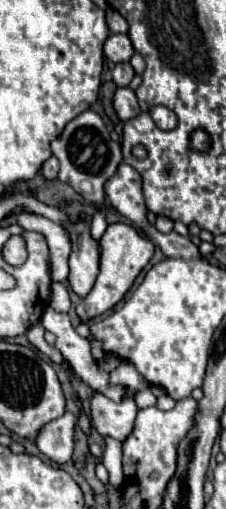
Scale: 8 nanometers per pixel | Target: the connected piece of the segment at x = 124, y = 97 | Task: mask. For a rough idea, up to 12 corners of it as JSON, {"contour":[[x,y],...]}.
{"contour":[[129,86],[115,90],[113,106],[123,122],[141,112]]}

